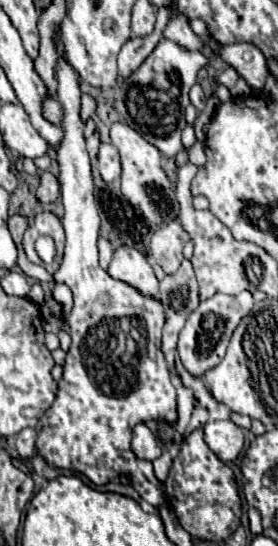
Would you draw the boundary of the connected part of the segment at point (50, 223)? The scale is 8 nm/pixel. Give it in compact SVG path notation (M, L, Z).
M43 212L43 214L37 214L33 224L27 228L25 236L23 236L23 246L25 246L25 252L27 252L27 258L39 266L43 266L45 262L37 256L35 252L35 240L39 236L51 236L55 240L55 248L57 248L57 256L55 256L55 262L49 264L49 274L55 274L55 270L59 268L61 260L63 260L63 246L65 246L65 234L63 234L63 226L61 226L61 220L55 216L55 214L49 214L49 212Z

